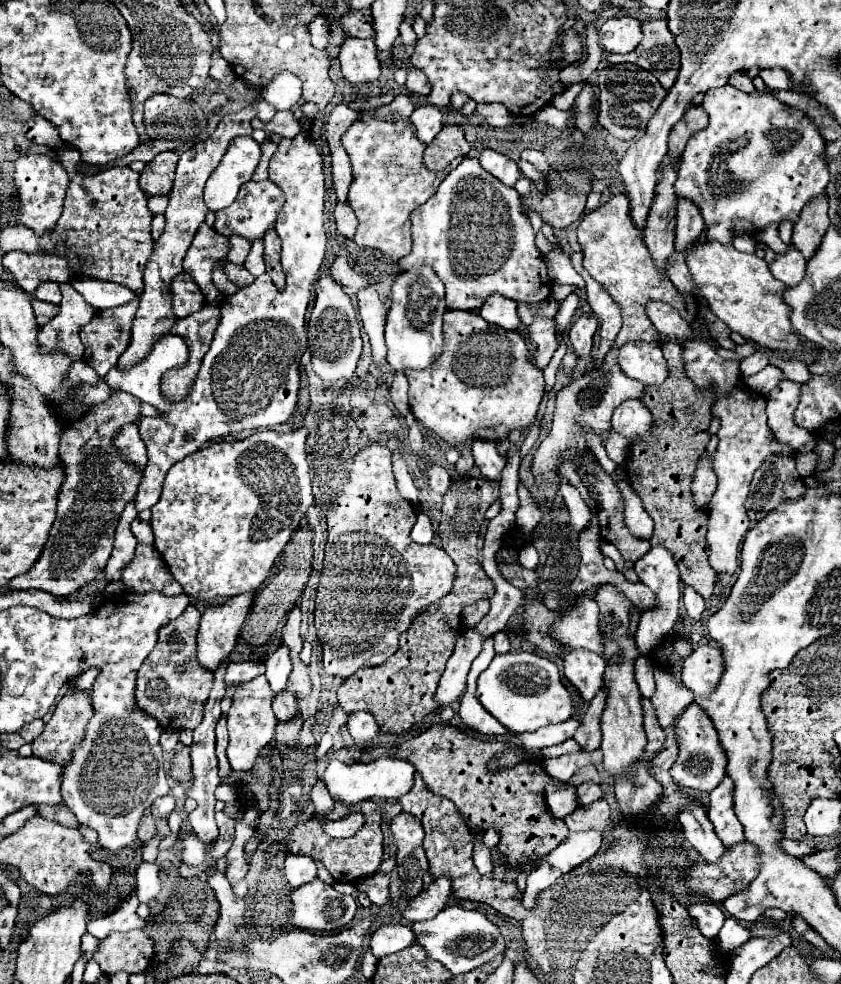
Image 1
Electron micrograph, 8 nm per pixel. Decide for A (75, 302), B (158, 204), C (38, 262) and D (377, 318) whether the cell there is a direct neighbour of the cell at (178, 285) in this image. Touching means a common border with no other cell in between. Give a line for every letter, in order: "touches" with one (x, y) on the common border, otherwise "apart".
A: apart
B: apart
C: apart
D: apart

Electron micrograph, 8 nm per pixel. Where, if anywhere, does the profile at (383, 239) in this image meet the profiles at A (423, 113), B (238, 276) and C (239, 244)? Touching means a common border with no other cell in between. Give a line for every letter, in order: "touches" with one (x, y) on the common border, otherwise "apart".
A: touches (414, 133)
B: apart
C: apart

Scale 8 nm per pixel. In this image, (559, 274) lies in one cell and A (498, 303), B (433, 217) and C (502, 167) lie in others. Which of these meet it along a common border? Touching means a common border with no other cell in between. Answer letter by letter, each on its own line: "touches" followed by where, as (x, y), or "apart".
A: apart
B: touches (546, 270)
C: apart

